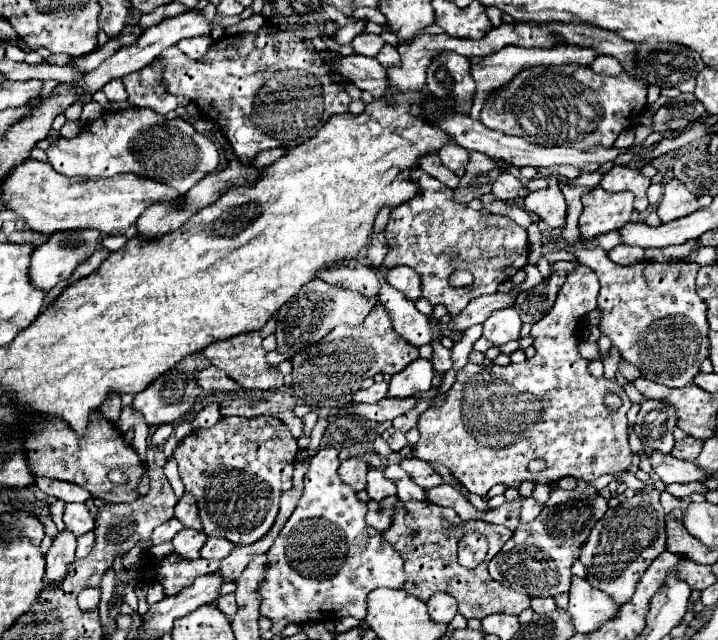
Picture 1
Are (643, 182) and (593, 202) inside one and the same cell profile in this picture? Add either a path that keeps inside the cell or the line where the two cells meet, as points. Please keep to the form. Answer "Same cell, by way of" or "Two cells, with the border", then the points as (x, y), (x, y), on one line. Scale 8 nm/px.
Two cells, with the border (600, 186), (601, 188), (603, 188), (603, 190), (606, 190), (607, 192), (632, 192), (635, 195), (635, 214)

